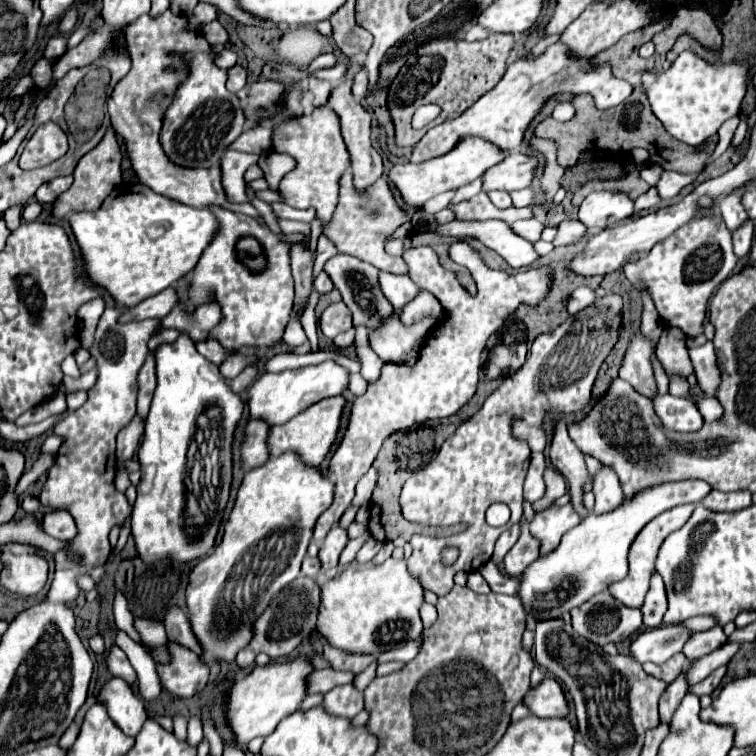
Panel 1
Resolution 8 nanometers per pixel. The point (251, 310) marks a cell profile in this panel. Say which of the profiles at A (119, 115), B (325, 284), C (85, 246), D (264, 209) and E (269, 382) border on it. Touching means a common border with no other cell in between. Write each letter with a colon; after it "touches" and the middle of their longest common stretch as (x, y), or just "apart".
A: touches (233, 211)
B: apart
C: touches (209, 241)
D: touches (272, 231)
E: apart

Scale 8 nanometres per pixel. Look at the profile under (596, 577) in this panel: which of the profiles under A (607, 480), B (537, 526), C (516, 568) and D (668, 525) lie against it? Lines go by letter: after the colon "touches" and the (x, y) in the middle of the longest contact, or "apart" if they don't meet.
A: touches (609, 512)
B: touches (561, 539)
C: touches (527, 565)
D: touches (637, 534)

